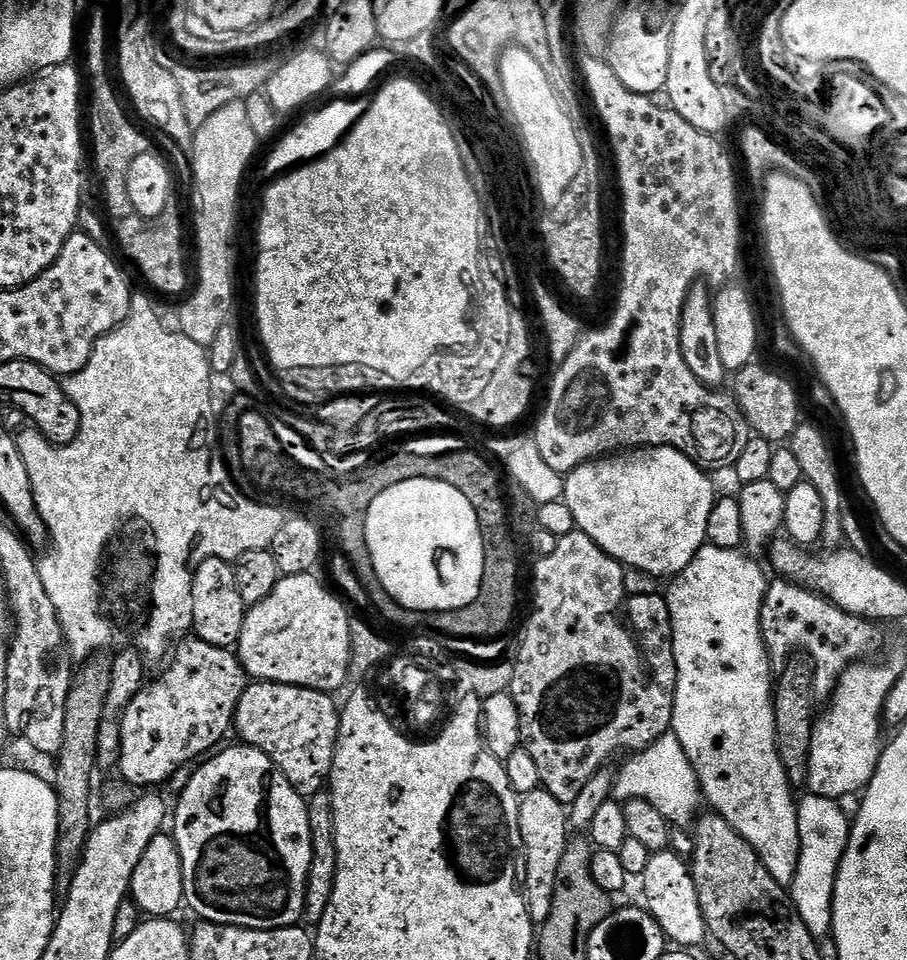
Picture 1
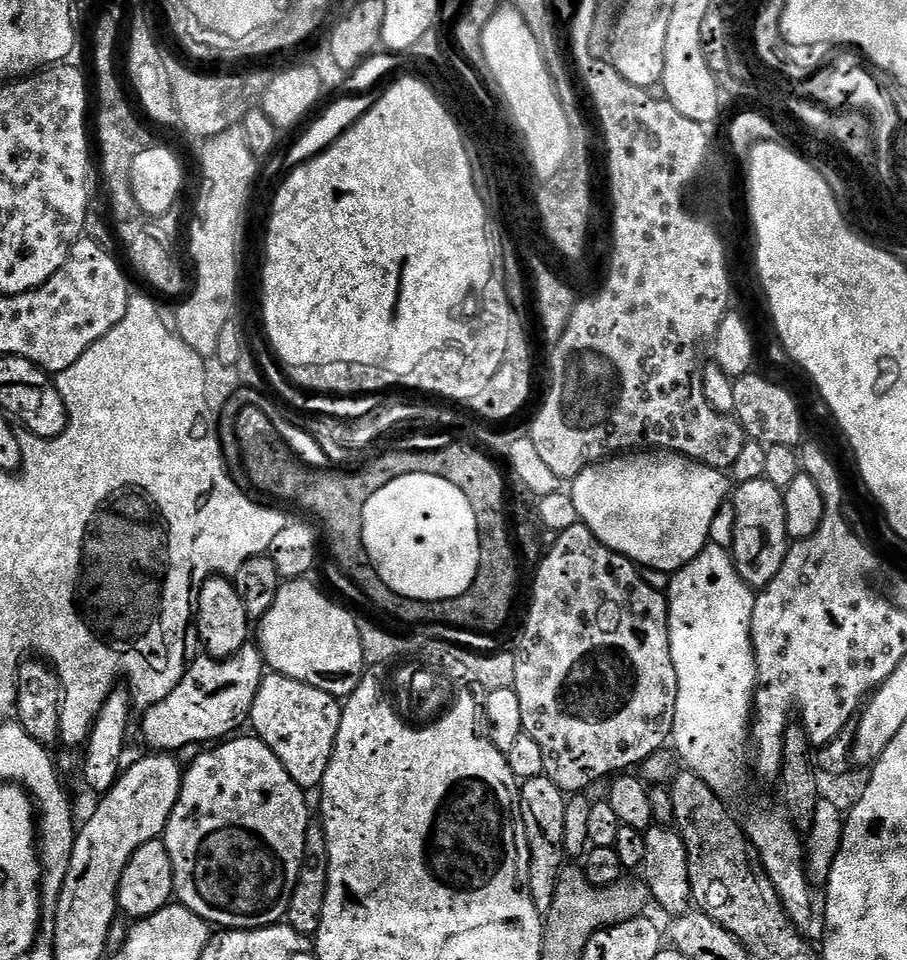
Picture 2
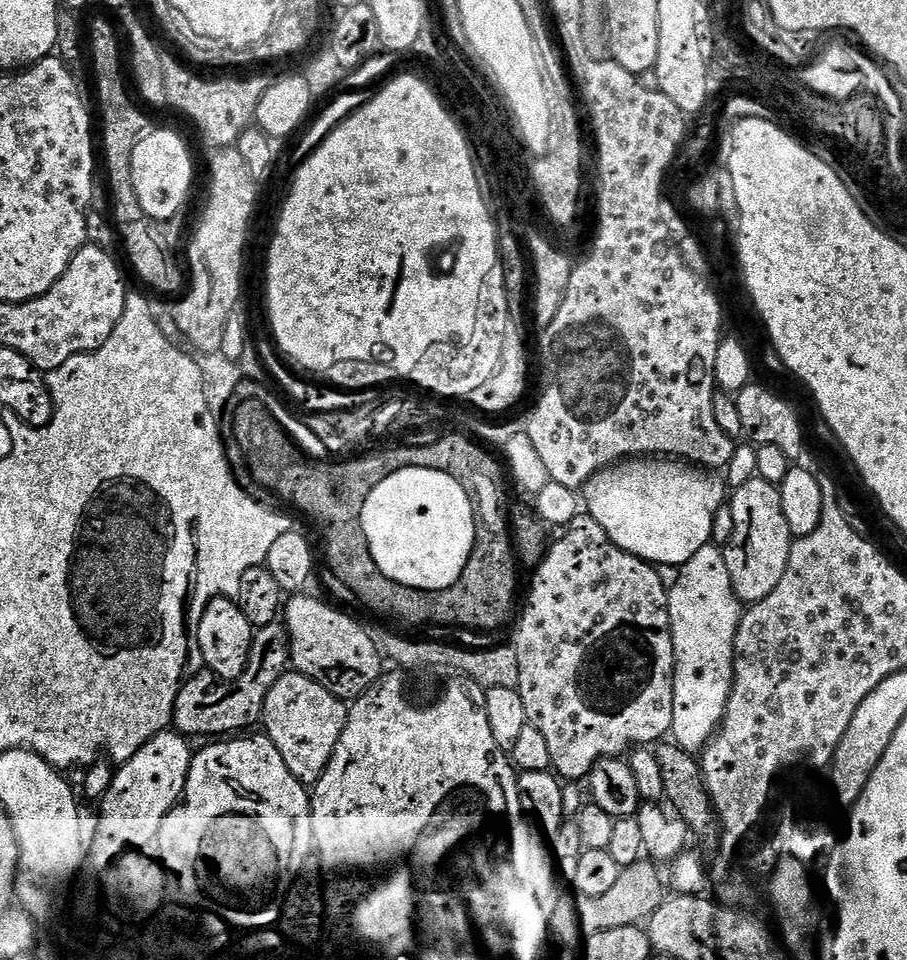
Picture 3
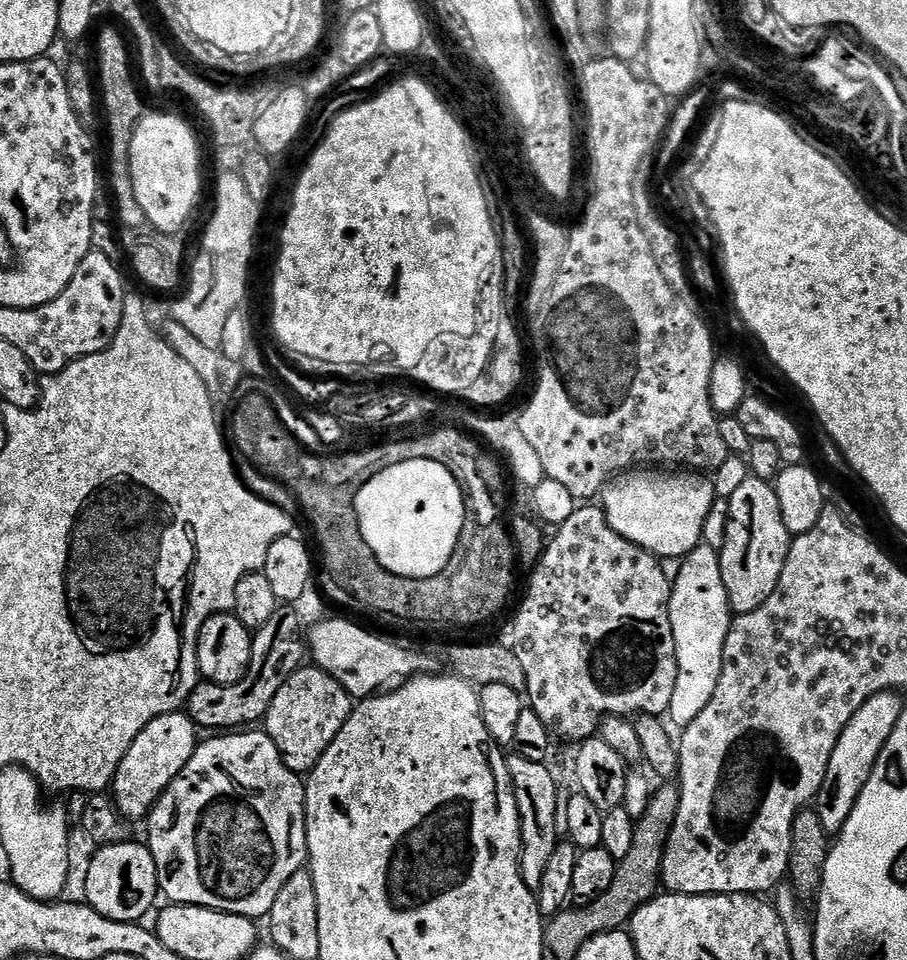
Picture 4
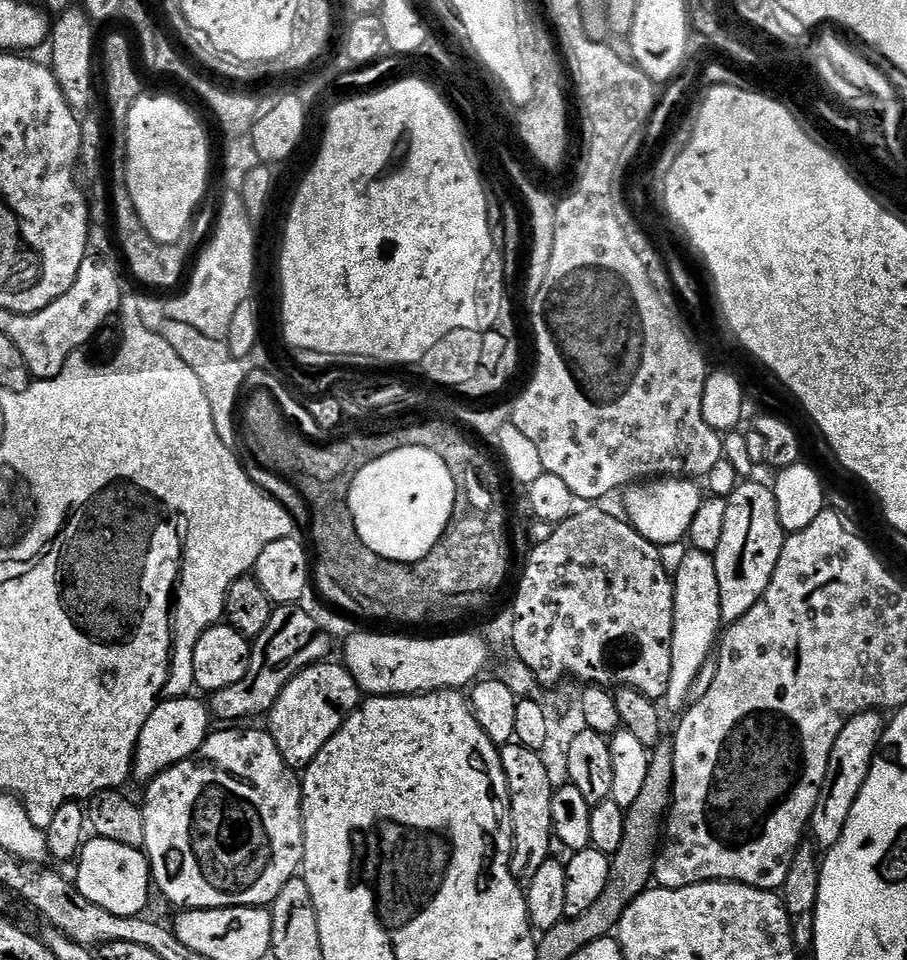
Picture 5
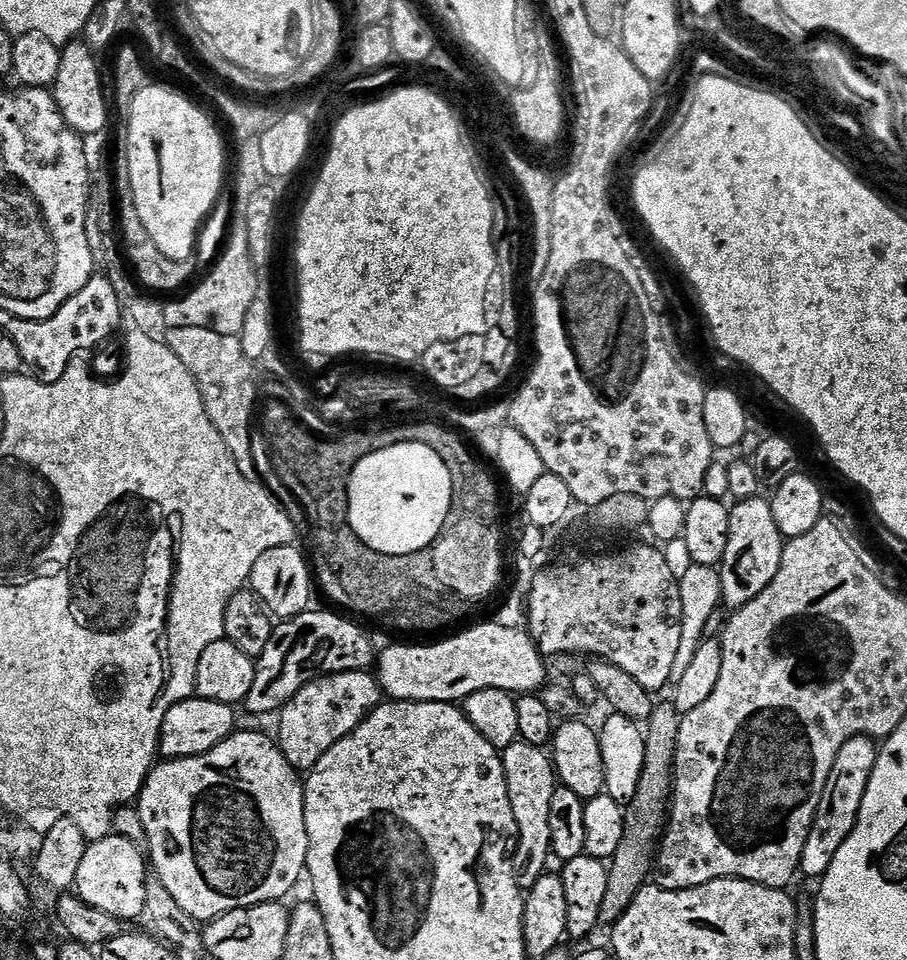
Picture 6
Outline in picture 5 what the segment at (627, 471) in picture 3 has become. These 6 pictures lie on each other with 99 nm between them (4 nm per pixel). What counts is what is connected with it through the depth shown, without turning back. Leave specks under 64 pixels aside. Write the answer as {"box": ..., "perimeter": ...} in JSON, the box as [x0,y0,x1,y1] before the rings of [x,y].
{"box":[623,478,702,546],"perimeter":[[[652,478],[647,482],[637,482],[623,489],[624,512],[629,524],[646,539],[657,546],[676,544],[687,537],[694,522],[694,514],[702,499],[702,493],[692,478]]]}

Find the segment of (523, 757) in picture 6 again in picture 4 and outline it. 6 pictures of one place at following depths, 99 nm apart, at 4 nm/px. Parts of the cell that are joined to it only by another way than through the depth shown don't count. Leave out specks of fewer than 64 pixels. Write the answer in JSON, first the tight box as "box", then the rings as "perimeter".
{"box":[507,754,562,892],"perimeter":[[[515,754],[507,757],[508,777],[512,780],[512,793],[516,796],[516,805],[520,815],[520,873],[531,892],[542,886],[542,874],[550,857],[554,855],[554,846],[558,842],[558,809],[562,796],[556,793],[556,780],[548,769],[547,763],[530,762]]]}

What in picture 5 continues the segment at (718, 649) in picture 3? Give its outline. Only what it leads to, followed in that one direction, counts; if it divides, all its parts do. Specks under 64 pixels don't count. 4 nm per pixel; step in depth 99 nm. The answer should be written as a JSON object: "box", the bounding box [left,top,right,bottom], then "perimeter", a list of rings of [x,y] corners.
{"box":[663,550,722,713],"perimeter":[[[688,550],[688,553],[681,558],[680,565],[674,568],[674,587],[676,593],[674,594],[672,665],[670,686],[666,690],[663,703],[668,704],[670,711],[679,713],[689,703],[688,695],[691,694],[692,687],[695,686],[696,679],[699,678],[700,671],[708,660],[708,655],[711,652],[713,655],[722,632],[715,559],[709,553]]]}

